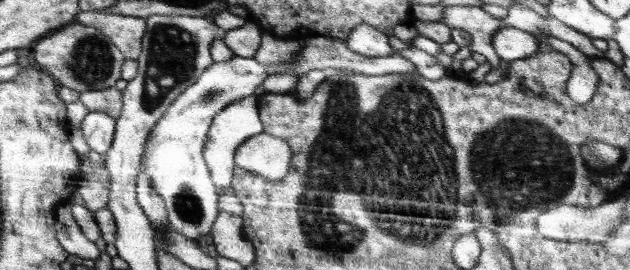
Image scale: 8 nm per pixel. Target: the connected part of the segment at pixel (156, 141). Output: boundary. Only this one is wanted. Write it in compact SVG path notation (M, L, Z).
M237 55L227 61L216 61L214 59L211 67L205 68L199 80L190 85L180 97L177 97L177 100L173 101L166 114L152 129L144 147L143 165L145 165L146 172L152 179L153 189L156 189L156 192L164 198L164 204L168 210L169 225L183 237L198 241L202 237L210 235L215 227L215 221L219 217L219 194L216 192L216 184L212 180L211 171L203 158L205 141L208 139L212 121L229 105L236 104L237 101L241 101L245 97L254 96L255 89L262 85L263 81L273 73L288 73L288 69L283 64L263 65L253 58Z

